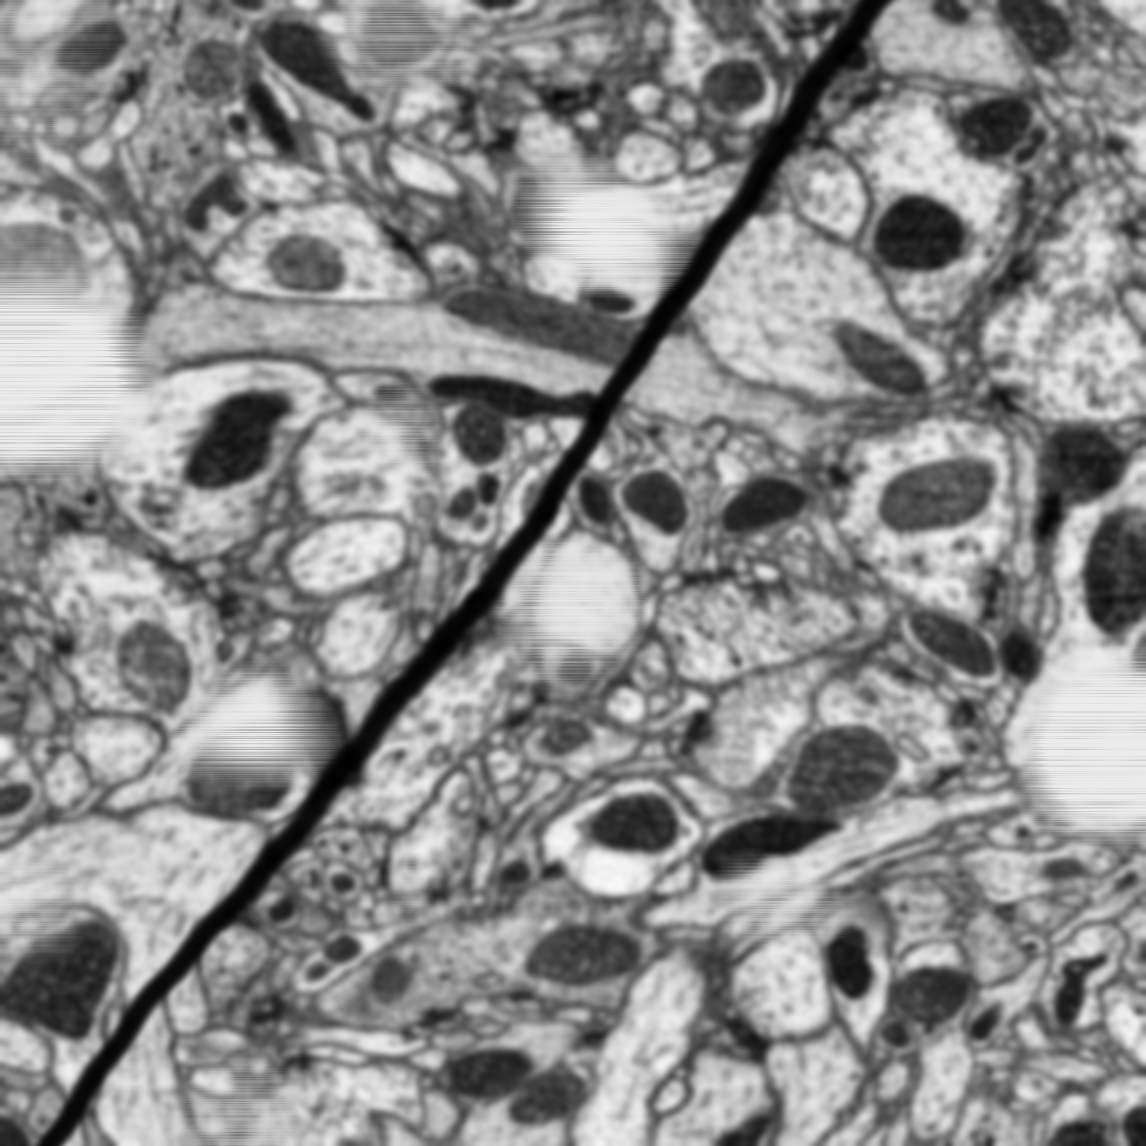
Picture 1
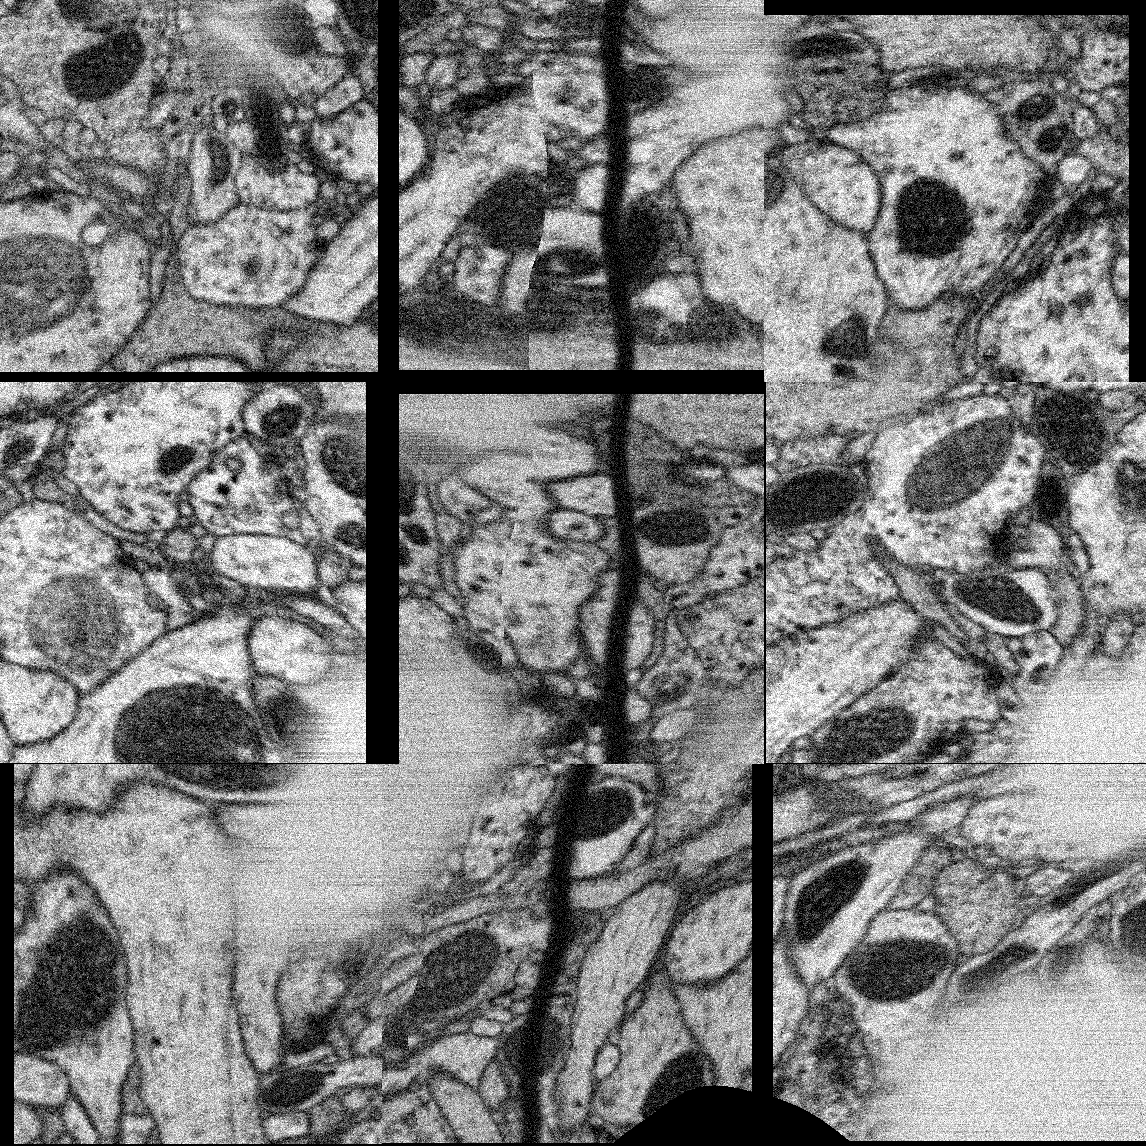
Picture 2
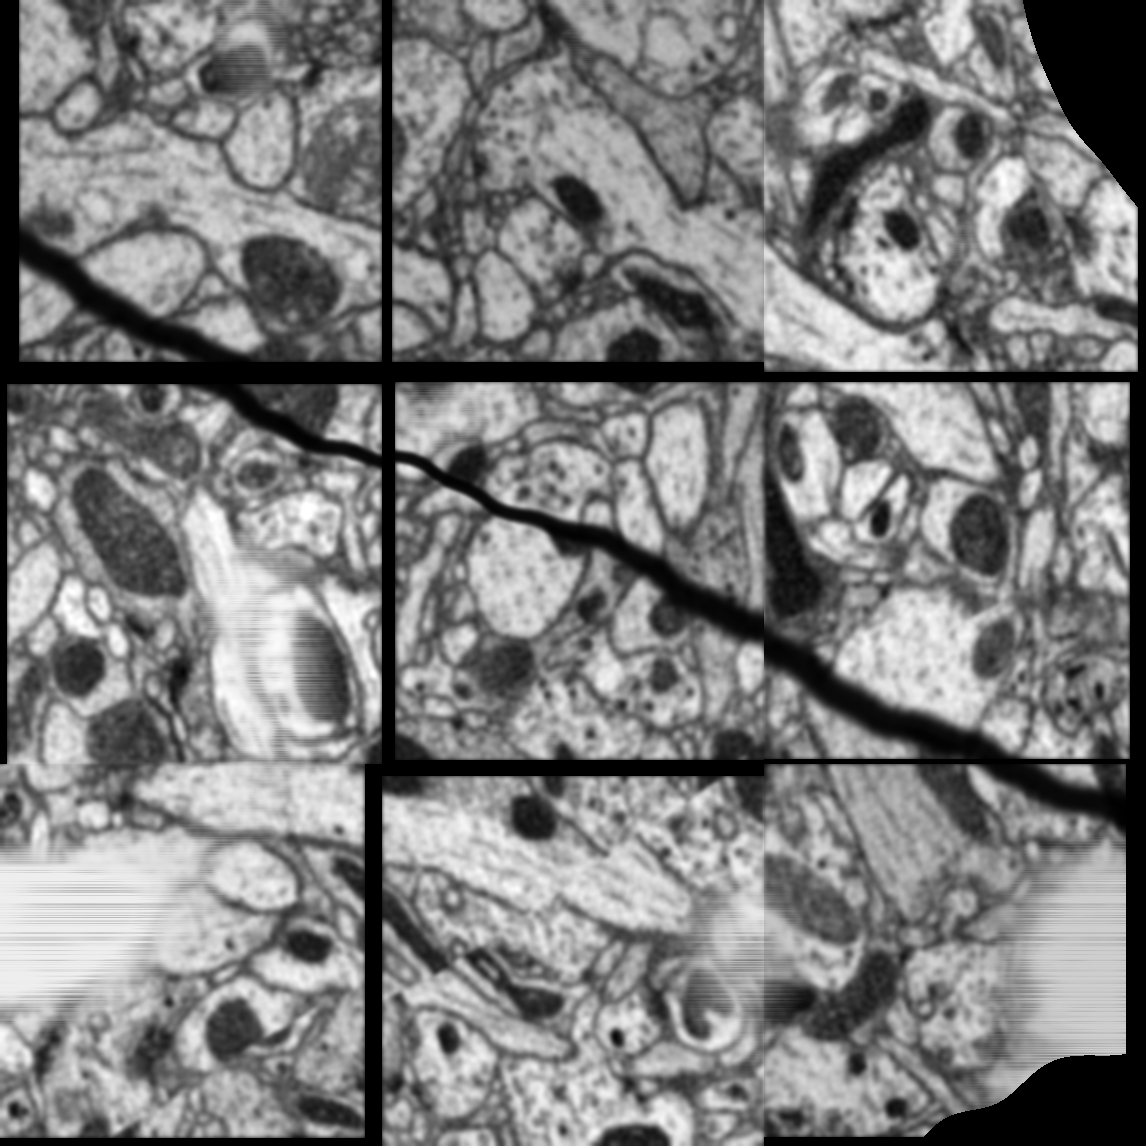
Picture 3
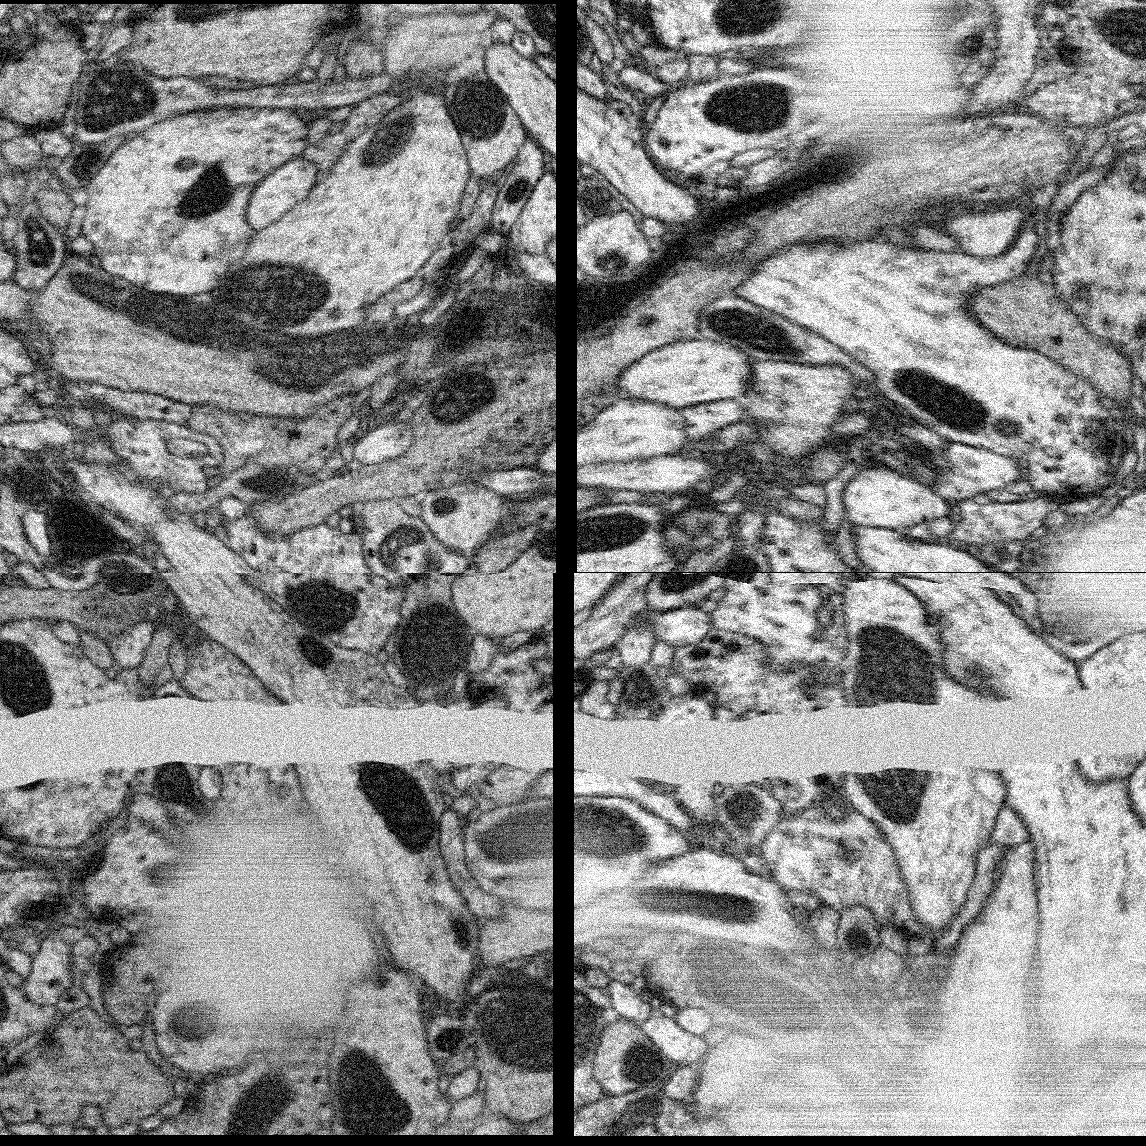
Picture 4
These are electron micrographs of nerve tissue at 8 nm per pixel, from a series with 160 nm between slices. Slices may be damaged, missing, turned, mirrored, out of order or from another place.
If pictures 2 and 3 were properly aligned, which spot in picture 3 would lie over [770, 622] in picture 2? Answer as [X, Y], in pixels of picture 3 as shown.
[562, 785]

